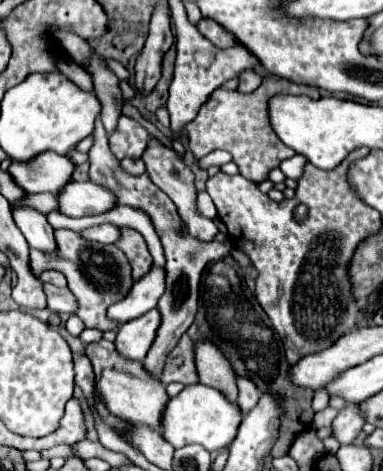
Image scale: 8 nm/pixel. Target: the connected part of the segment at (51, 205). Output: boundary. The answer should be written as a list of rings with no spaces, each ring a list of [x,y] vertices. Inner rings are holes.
[[[44,192],[44,194],[30,194],[30,198],[24,198],[24,200],[16,202],[16,206],[22,204],[22,202],[28,204],[28,206],[34,206],[36,210],[40,210],[40,212],[44,212],[44,214],[48,214],[48,212],[52,212],[52,210],[56,208],[56,196],[50,194],[50,192]]]

